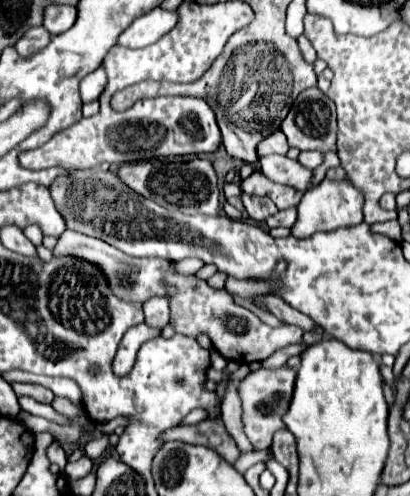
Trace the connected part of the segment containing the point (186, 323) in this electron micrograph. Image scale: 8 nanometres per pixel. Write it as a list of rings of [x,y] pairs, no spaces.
[[[65,231],[61,237],[59,237],[59,241],[57,241],[57,245],[55,245],[55,251],[53,251],[53,255],[55,257],[61,257],[61,255],[65,255],[65,257],[75,257],[75,259],[83,259],[83,261],[89,261],[89,263],[93,263],[93,265],[97,265],[103,273],[105,273],[105,277],[107,277],[107,281],[109,281],[109,285],[111,285],[111,289],[113,289],[113,293],[121,299],[121,301],[137,301],[137,303],[145,303],[145,301],[149,301],[151,297],[169,297],[169,309],[171,309],[171,327],[175,329],[175,333],[181,333],[181,335],[187,335],[187,337],[197,337],[197,335],[201,335],[201,333],[205,333],[209,339],[211,339],[211,343],[213,343],[213,347],[225,357],[225,359],[229,359],[229,361],[237,361],[237,363],[253,363],[253,361],[265,361],[269,355],[273,355],[277,349],[283,349],[283,347],[287,347],[287,345],[291,345],[291,343],[301,343],[303,341],[303,329],[301,327],[295,327],[295,325],[281,325],[281,327],[269,327],[269,325],[265,325],[253,311],[249,311],[249,309],[245,309],[245,307],[241,307],[241,305],[237,305],[233,299],[231,299],[231,295],[225,291],[225,289],[213,289],[213,287],[209,287],[203,279],[197,279],[195,275],[189,275],[189,277],[185,277],[185,275],[181,275],[181,273],[177,273],[175,269],[173,269],[173,263],[171,261],[165,261],[165,259],[159,259],[159,257],[145,257],[145,259],[129,259],[125,253],[121,253],[119,249],[113,249],[109,243],[103,243],[101,239],[93,239],[93,237],[87,237],[87,235],[81,235],[81,233],[75,233],[75,231]]]

